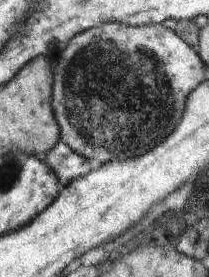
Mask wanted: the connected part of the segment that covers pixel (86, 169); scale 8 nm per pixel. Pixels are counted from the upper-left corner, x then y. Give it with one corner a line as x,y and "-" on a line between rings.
61,140
57,142
57,145
51,151
43,155
42,160
51,167
51,171
53,171
61,185
69,185
73,179
85,177
92,170
86,157
71,150

